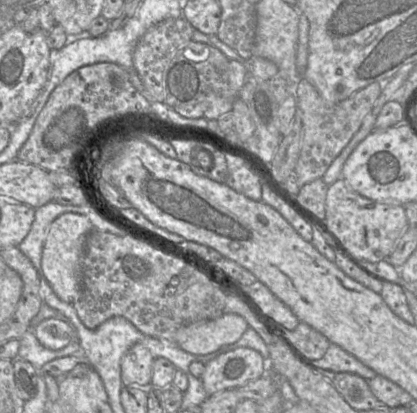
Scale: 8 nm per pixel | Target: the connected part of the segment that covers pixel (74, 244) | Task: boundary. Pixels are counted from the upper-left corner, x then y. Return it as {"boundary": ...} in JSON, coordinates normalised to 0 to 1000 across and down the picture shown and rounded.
{"boundary":[[[153,516],[122,542],[103,596],[98,644],[106,668],[132,712],[165,736],[187,724],[204,581],[221,557],[223,547],[206,523]]]}

